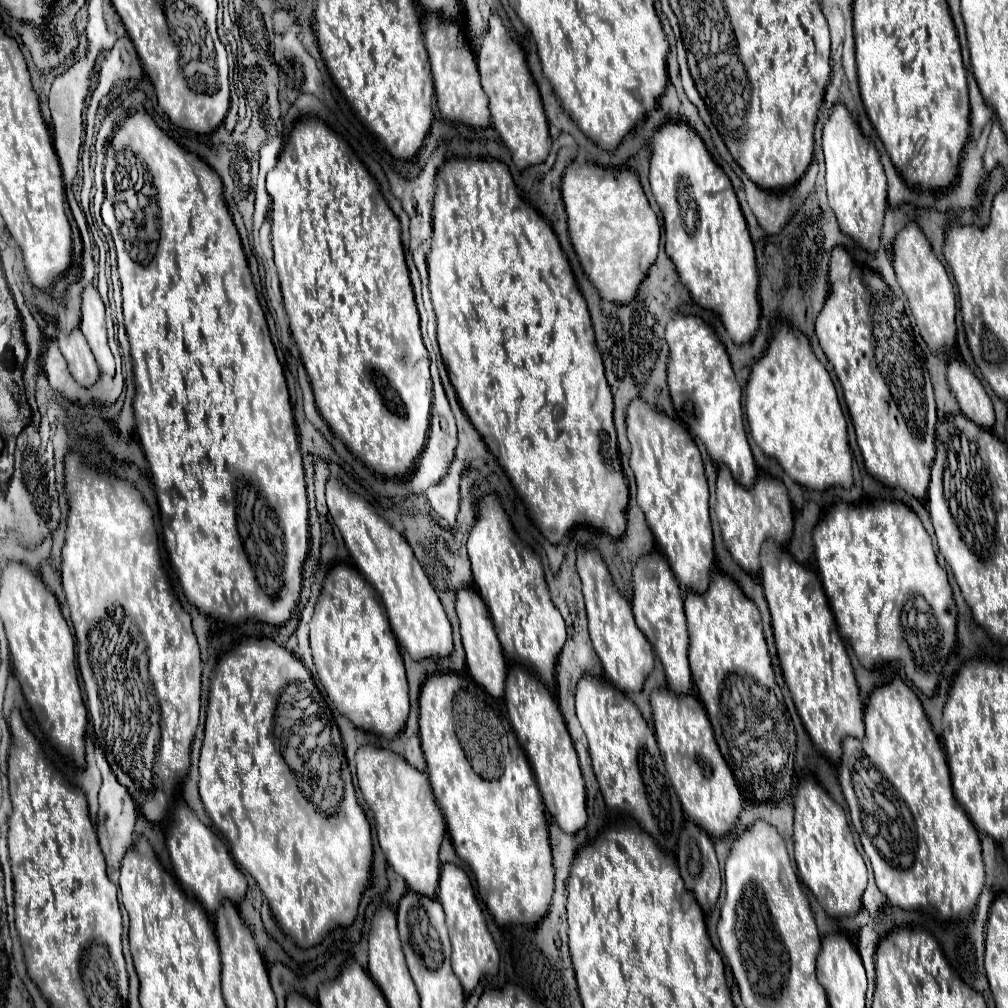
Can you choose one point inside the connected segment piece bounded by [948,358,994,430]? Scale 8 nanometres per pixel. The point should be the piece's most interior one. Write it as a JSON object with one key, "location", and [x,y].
{"location":[975,404]}

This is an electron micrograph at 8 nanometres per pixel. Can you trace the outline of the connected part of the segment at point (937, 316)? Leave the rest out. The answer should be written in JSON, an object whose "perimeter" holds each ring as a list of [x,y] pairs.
{"perimeter":[[[908,222],[896,236],[894,240],[894,254],[892,254],[892,264],[896,270],[898,284],[908,298],[910,312],[916,320],[916,326],[920,330],[920,336],[924,338],[928,350],[932,354],[940,352],[950,352],[950,348],[956,342],[956,324],[954,324],[954,314],[956,314],[956,296],[954,296],[954,286],[946,274],[946,268],[942,262],[936,258],[932,252],[926,236],[918,228],[916,222]]]}

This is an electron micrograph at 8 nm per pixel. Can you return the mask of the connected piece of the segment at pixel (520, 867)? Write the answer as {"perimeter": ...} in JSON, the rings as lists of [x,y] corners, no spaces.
{"perimeter":[[[434,674],[424,682],[420,690],[420,740],[422,740],[424,758],[428,764],[428,778],[430,778],[436,802],[446,818],[452,844],[458,856],[472,868],[476,876],[478,892],[482,900],[486,902],[490,914],[498,922],[498,926],[502,928],[518,926],[518,924],[534,926],[548,912],[552,890],[554,890],[554,866],[552,866],[552,854],[550,854],[550,842],[548,842],[544,802],[538,792],[532,768],[520,746],[508,746],[510,752],[508,752],[506,772],[498,780],[494,780],[494,784],[490,780],[480,778],[472,770],[456,738],[454,720],[452,720],[452,704],[460,688],[462,688],[462,678],[458,674]]]}

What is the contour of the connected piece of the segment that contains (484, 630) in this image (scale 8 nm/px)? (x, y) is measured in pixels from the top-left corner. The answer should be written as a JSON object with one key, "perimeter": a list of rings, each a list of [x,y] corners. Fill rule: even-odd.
{"perimeter":[[[460,588],[456,598],[456,612],[460,618],[460,634],[462,644],[466,650],[466,666],[470,676],[476,684],[480,684],[490,696],[502,698],[504,694],[504,680],[506,680],[506,660],[498,642],[498,636],[494,632],[494,624],[488,616],[486,604],[480,600],[478,592],[474,588]]]}

